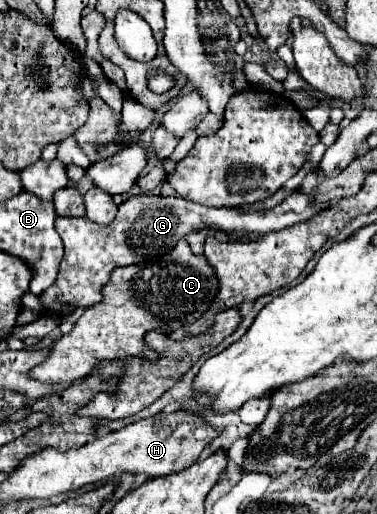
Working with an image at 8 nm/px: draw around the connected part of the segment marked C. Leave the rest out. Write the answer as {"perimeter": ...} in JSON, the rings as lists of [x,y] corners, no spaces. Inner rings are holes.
{"perimeter":[[[181,240],[175,250],[141,264],[115,270],[111,274],[111,282],[103,288],[103,302],[87,308],[73,326],[73,332],[61,336],[53,344],[49,358],[35,366],[29,374],[49,384],[71,384],[75,380],[87,378],[101,360],[131,356],[145,356],[151,360],[161,358],[159,352],[145,344],[145,334],[155,328],[173,332],[199,320],[209,310],[217,292],[219,280],[207,258],[203,254],[195,256],[189,248],[189,242]]]}

